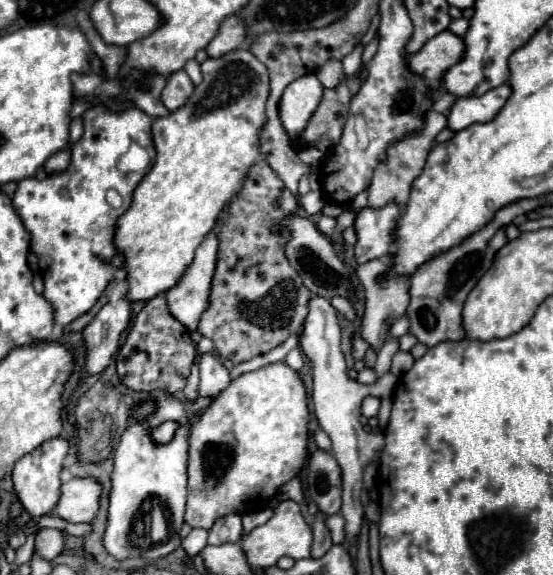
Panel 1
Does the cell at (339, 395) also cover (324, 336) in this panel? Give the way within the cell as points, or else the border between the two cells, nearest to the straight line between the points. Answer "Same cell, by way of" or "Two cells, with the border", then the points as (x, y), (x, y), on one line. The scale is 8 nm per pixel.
Same cell, by way of (334, 363)

